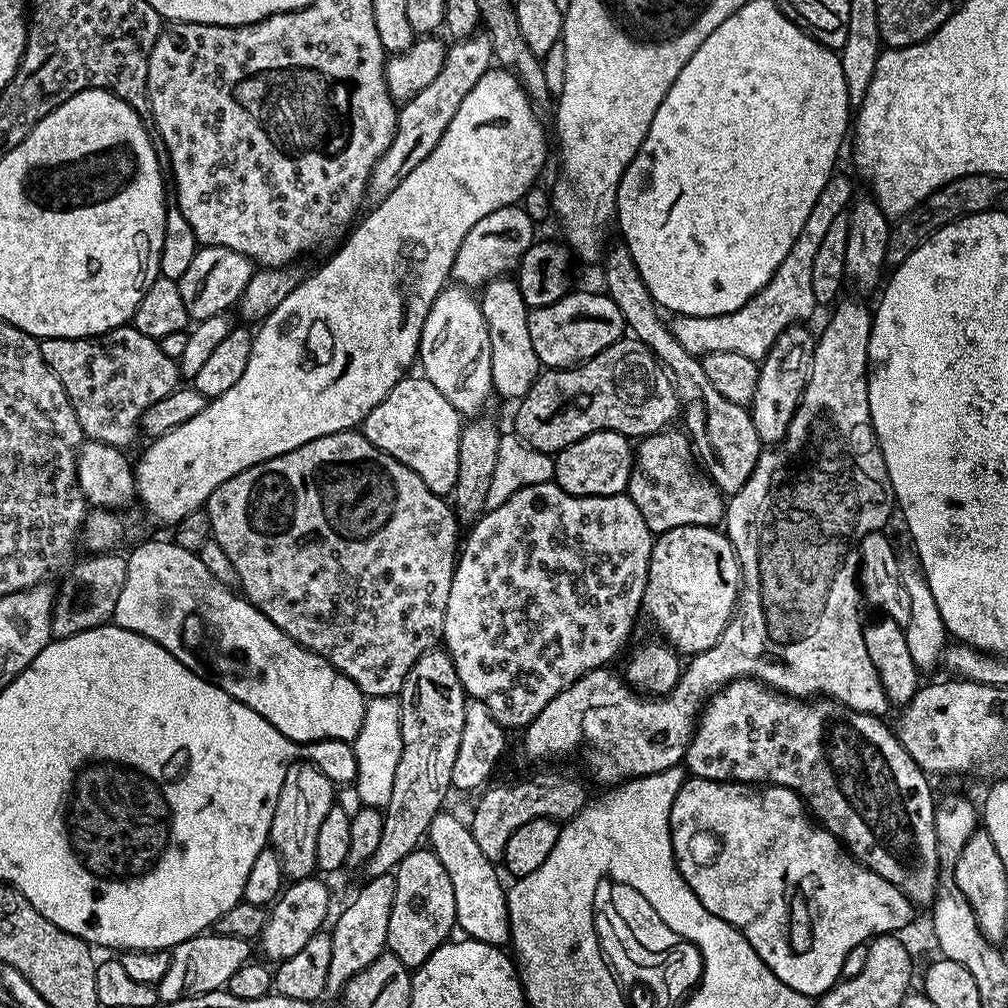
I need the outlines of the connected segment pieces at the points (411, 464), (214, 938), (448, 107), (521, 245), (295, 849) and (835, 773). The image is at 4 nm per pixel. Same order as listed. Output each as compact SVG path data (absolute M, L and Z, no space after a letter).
M409 374L396 383L394 390L390 390L390 394L386 394L370 414L366 414L362 431L370 443L378 446L378 450L414 470L414 474L418 474L434 494L447 497L458 482L461 427L460 413L446 402L446 398L442 398L442 394L438 394L438 390L434 390L432 383L423 375Z
M201 934L171 949L170 967L158 985L160 999L170 1006L179 1000L191 996L201 996L207 992L219 992L230 982L231 976L238 971L238 966L249 963L249 941L233 936Z
M480 34L475 38L460 38L453 44L456 45L453 48L451 45L445 51L444 65L438 74L438 78L434 78L434 82L430 82L430 86L426 86L426 90L422 90L418 94L414 94L410 99L403 101L396 117L396 136L382 154L382 158L378 158L376 167L372 169L372 175L368 177L366 196L369 201L379 202L384 200L395 190L398 182L402 182L402 178L406 173L414 170L414 166L418 166L418 162L422 162L427 158L430 150L434 150L434 146L438 146L442 134L446 134L446 126L450 126L450 118L454 118L454 114L458 114L458 106L462 106L462 98L466 98L466 94L470 94L470 90L474 90L478 78L482 78L482 74L486 74L488 69L493 67L492 39L487 34Z
M511 204L502 210L494 210L494 214L486 214L486 218L479 220L470 234L462 238L462 246L458 246L458 254L454 258L451 279L464 286L483 286L511 273L534 242L532 228L534 221L523 206Z
M293 762L288 767L286 782L282 782L282 794L278 794L270 837L271 847L280 856L280 864L289 881L307 880L317 871L318 826L322 826L322 818L326 818L333 807L334 785L330 778L312 763Z
M751 678L732 680L725 684L720 691L708 697L702 711L696 721L696 730L692 733L692 741L682 761L683 767L692 776L703 780L726 780L733 784L777 784L783 788L794 790L810 809L811 815L823 827L827 828L860 863L864 864L874 874L886 878L899 892L911 900L913 905L931 905L936 898L936 887L940 881L940 863L938 862L938 842L936 841L936 806L937 797L932 797L932 788L928 785L929 777L916 765L914 758L906 754L901 746L899 738L891 727L884 725L885 721L878 716L871 716L865 712L856 712L852 708L845 708L843 704L837 704L835 700L816 698L809 702L804 698L786 696Z

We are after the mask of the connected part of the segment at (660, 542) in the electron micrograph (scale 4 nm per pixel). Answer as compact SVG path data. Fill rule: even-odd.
M678 526L655 537L642 608L645 613L649 612L652 615L653 626L664 635L661 637L671 644L677 653L691 658L697 652L710 650L710 646L718 642L718 638L731 622L738 597L740 597L740 563L734 546L719 527Z

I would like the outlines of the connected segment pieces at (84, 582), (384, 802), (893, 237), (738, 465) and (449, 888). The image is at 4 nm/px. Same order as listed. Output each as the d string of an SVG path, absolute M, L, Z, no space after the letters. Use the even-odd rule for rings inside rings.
M115 551L87 555L86 560L78 561L65 574L60 588L58 584L55 589L52 601L52 635L55 639L65 640L112 620L114 606L118 606L118 594L122 594L122 586L126 586L128 569L127 559L116 555Z
M374 696L365 703L364 721L352 750L357 758L354 786L358 790L358 798L362 798L366 808L387 809L390 790L394 790L394 770L398 770L398 758L402 758L400 702L396 696Z
M982 174L963 175L962 178L940 187L934 194L926 197L919 206L912 208L907 215L899 217L893 223L888 234L885 263L889 267L896 267L942 226L952 224L962 217L972 216L974 213L991 211L999 203L1000 196L1005 190L1006 182L1003 177Z
M623 242L614 244L605 251L602 261L604 284L608 287L605 288L606 295L614 302L614 306L618 306L618 310L622 310L622 318L627 331L648 347L649 352L664 365L664 371L672 377L672 384L675 386L676 393L680 399L682 421L684 420L685 424L683 424L683 427L694 445L695 455L698 457L702 468L702 463L704 463L705 469L703 468L703 471L707 473L712 483L716 485L716 488L723 495L731 496L737 493L742 486L746 486L746 482L750 478L750 474L754 470L754 466L758 462L762 451L762 441L758 430L754 430L751 411L743 404L729 402L727 398L722 398L722 394L718 394L718 390L714 390L714 385L710 382L710 378L706 378L703 359L690 354L690 350L686 350L686 346L682 346L682 342L678 342L678 338L671 330L669 321L667 319L663 320L665 317L662 315L655 298L650 294L650 290L646 290L646 282L642 282L642 278L638 274L638 266L634 266L634 258L630 254L628 247Z
M421 846L415 852L406 854L402 862L394 870L396 889L394 890L394 906L390 910L390 926L388 927L387 951L394 953L410 970L423 966L426 958L434 954L449 939L451 930L457 925L454 910L454 885L450 883L450 874L446 874L446 866L438 862L438 858L427 847Z

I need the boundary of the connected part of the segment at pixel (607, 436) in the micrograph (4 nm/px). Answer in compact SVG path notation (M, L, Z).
M602 430L594 434L586 434L586 438L578 438L561 452L555 453L556 475L554 482L566 494L571 496L618 496L627 493L632 461L634 459L634 444L629 437Z

